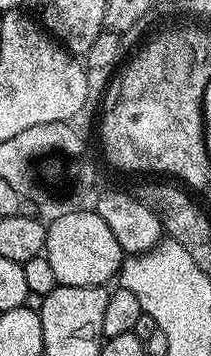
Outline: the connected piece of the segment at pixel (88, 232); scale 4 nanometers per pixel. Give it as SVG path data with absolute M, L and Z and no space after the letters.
M79 208L76 212L68 212L68 216L60 216L53 219L46 227L46 248L44 256L48 260L48 264L52 264L52 273L56 275L56 280L60 286L106 286L109 283L109 278L119 273L122 269L122 263L124 261L124 251L121 244L116 240L114 230L108 228L108 224L104 219L100 217L93 209L86 210L87 208Z

